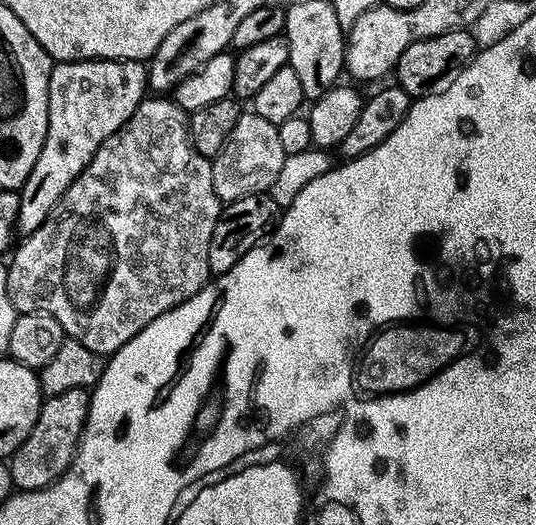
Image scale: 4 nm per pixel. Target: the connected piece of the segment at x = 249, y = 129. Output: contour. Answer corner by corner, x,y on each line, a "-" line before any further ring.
253,110
240,111
233,134
221,146
221,150
211,160
213,190
223,204
237,202
237,198
249,198
249,194
270,193
281,166
285,166
285,150
281,150
281,138
277,134
278,124
261,118

